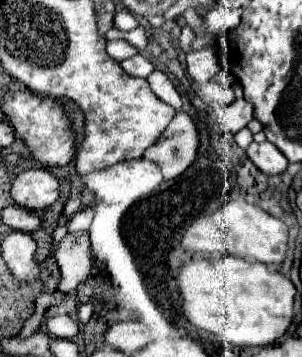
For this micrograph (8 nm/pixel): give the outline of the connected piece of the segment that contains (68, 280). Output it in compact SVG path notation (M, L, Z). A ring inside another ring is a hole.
M65 235L57 255L55 255L59 271L61 271L61 281L59 281L59 291L57 301L61 303L63 293L75 289L79 283L83 283L91 271L91 248L89 235Z

